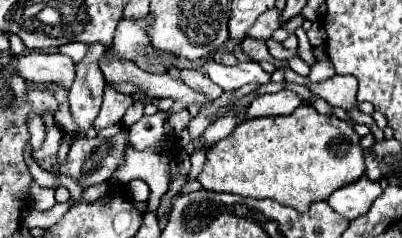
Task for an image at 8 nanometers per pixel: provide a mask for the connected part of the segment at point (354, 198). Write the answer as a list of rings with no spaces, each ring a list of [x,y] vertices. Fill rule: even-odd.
[[[366,175],[356,179],[356,183],[350,183],[348,187],[340,187],[340,191],[334,191],[328,197],[330,207],[340,213],[346,219],[356,219],[364,215],[374,199],[382,195],[382,187],[378,181],[370,181]]]

